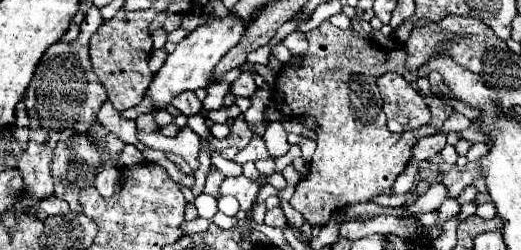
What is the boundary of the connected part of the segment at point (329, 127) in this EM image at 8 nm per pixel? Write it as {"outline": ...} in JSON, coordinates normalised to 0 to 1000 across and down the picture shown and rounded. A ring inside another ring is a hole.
{"outline":[[[622,84],[614,108],[587,132],[591,204],[576,276],[545,260],[534,292],[522,412],[549,468],[599,468],[607,484],[607,604],[595,636],[587,708],[568,740],[557,820],[576,844],[595,900],[622,900],[633,852],[660,820],[710,812],[718,788],[752,772],[760,708],[787,644],[795,564],[837,532],[818,500],[806,524],[760,540],[741,508],[733,396],[710,396],[722,316],[745,284],[772,300],[783,332],[802,316],[775,268],[779,212],[729,196],[710,156],[695,156],[676,116],[649,116]],[[664,180],[676,180],[668,196]],[[760,236],[772,236],[760,252]]]}

